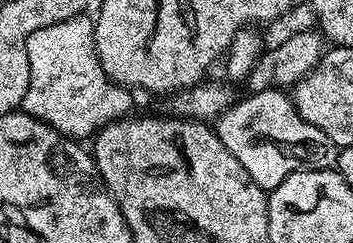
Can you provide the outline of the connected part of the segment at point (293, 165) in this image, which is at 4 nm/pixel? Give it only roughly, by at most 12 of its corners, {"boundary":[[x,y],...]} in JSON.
{"boundary":[[289,92],[235,100],[220,143],[261,189],[328,169],[336,147]]}

